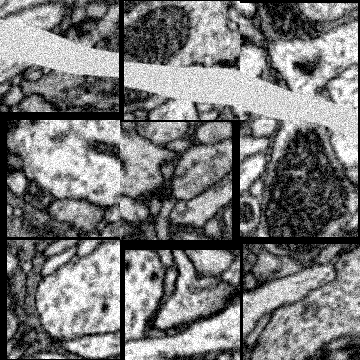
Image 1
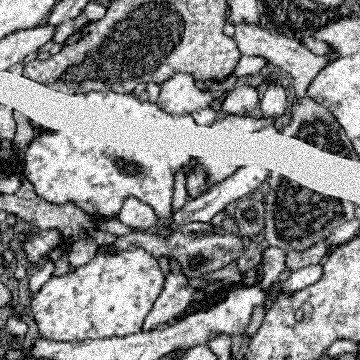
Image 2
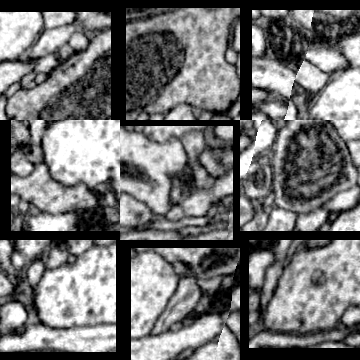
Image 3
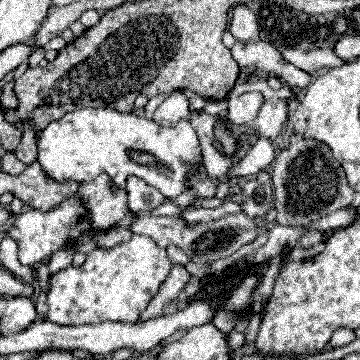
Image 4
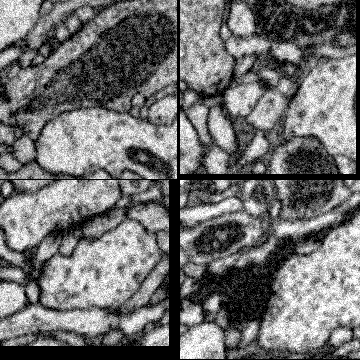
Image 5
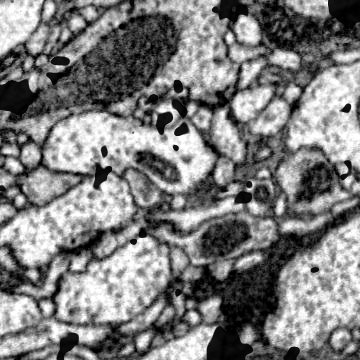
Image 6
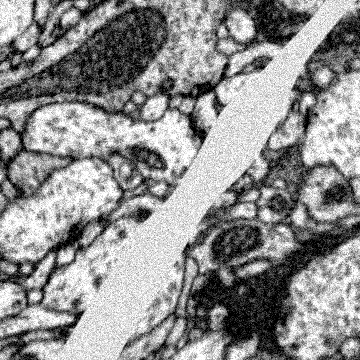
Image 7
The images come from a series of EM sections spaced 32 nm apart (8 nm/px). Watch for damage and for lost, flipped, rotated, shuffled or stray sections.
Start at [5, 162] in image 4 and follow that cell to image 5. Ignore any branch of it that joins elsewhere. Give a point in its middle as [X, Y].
[9, 164]

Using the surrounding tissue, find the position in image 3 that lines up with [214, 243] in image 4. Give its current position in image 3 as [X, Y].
[222, 260]

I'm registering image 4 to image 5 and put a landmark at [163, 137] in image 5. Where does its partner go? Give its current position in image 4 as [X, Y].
[167, 139]

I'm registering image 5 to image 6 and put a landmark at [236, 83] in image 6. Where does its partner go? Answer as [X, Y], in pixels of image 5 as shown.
[232, 76]

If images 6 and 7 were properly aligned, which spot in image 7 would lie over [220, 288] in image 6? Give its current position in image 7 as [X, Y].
[227, 293]

